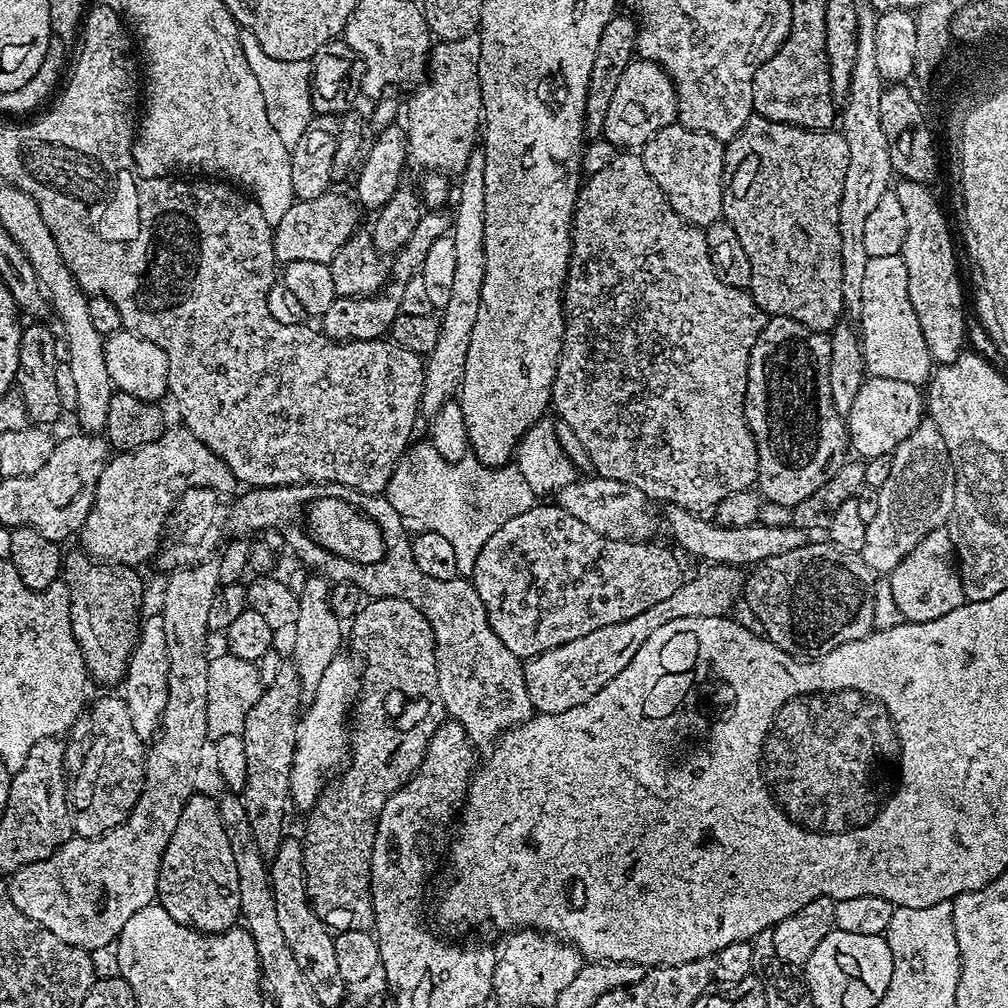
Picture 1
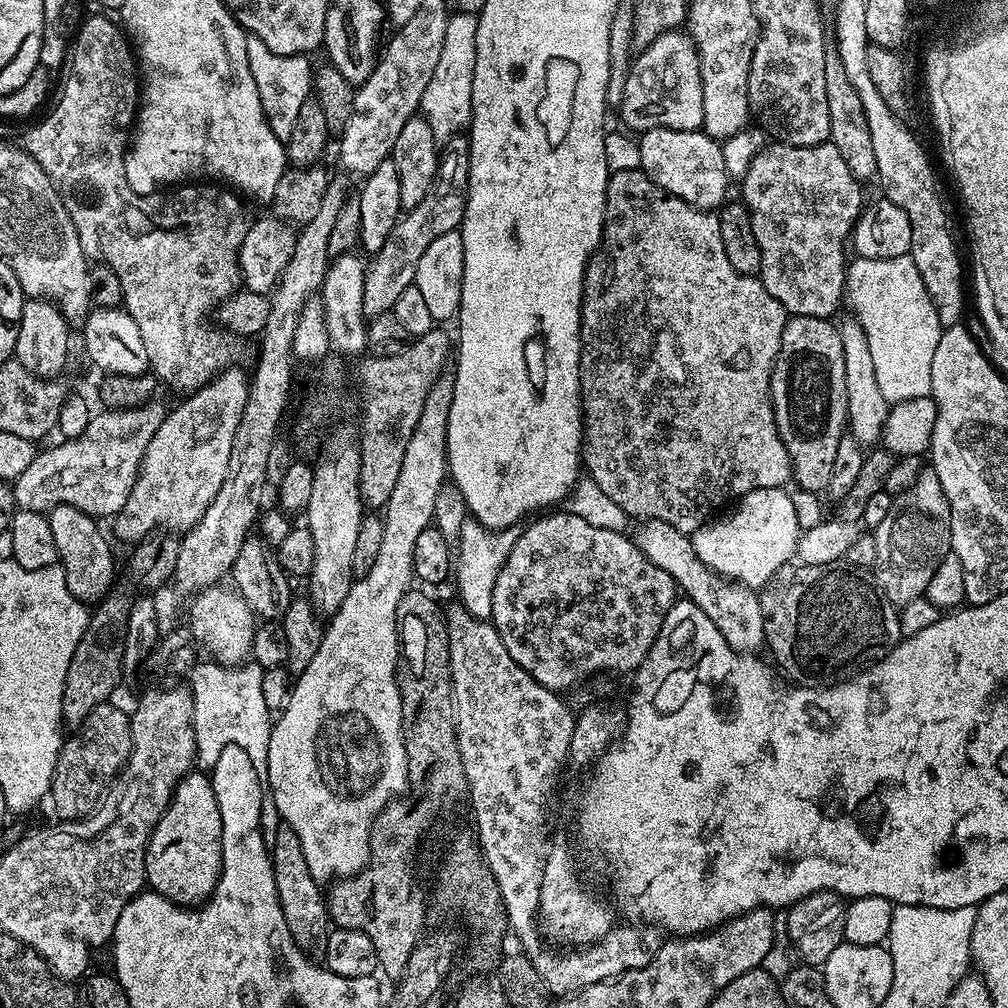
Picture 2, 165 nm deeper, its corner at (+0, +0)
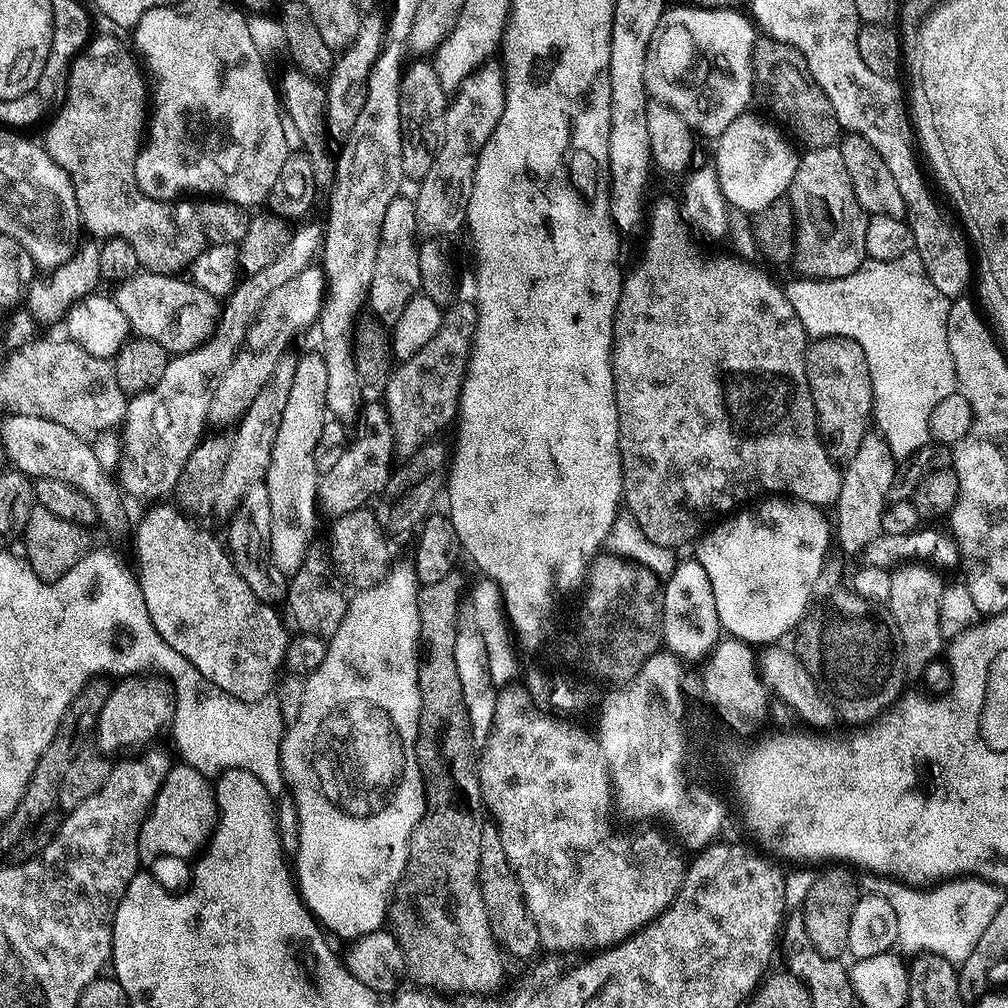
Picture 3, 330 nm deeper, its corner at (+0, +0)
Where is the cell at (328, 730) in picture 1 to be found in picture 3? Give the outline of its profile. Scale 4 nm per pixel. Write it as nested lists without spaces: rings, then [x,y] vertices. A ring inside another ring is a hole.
[[[410,562],[404,564],[393,563],[390,570],[385,573],[383,577],[376,584],[369,585],[368,588],[359,589],[348,601],[348,609],[342,618],[342,626],[338,626],[338,634],[334,634],[332,639],[327,641],[328,649],[326,650],[326,658],[322,658],[322,666],[318,666],[318,670],[314,670],[305,679],[304,685],[306,686],[306,694],[302,694],[302,710],[298,710],[298,718],[294,718],[284,730],[284,737],[280,743],[280,769],[284,775],[284,782],[287,791],[290,793],[292,801],[296,804],[296,817],[300,823],[300,840],[296,844],[296,851],[294,853],[294,879],[300,890],[300,897],[304,900],[304,905],[308,907],[309,912],[316,917],[317,921],[333,937],[348,936],[347,938],[355,938],[357,936],[365,936],[370,932],[379,932],[385,927],[386,924],[386,911],[390,902],[389,893],[396,887],[397,881],[404,873],[404,867],[407,866],[408,858],[408,843],[412,837],[413,830],[418,826],[418,822],[424,816],[424,780],[420,776],[420,767],[416,761],[416,738],[420,728],[420,656],[418,649],[420,647],[420,623],[418,622],[418,594],[420,593],[421,585],[416,578],[416,568]]]

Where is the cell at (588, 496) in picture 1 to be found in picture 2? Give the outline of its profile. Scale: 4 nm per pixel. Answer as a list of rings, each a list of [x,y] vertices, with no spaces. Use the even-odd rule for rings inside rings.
[[[660,521],[643,525],[641,528],[643,529],[639,532],[638,536],[635,535],[634,541],[644,556],[648,561],[658,566],[659,569],[671,575],[672,580],[676,582],[677,587],[683,592],[683,595],[694,602],[694,604],[702,610],[702,614],[710,619],[710,622],[712,622],[718,632],[722,634],[729,648],[741,654],[752,654],[758,651],[756,649],[759,647],[763,647],[765,643],[764,615],[761,610],[760,597],[755,591],[752,591],[739,582],[725,582],[721,577],[716,575],[716,573],[709,570],[709,568],[697,558],[697,555],[694,554],[691,537],[687,533],[674,531],[670,525]]]

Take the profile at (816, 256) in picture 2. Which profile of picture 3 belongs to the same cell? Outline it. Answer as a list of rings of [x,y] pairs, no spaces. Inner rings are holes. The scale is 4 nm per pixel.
[[[839,147],[813,148],[799,157],[796,173],[786,193],[786,200],[792,203],[796,216],[800,219],[800,229],[794,232],[794,256],[796,252],[796,268],[801,277],[809,280],[837,280],[846,278],[846,274],[854,274],[858,266],[863,264],[866,250],[866,226],[868,216],[860,207],[858,198],[854,198],[854,190],[850,186],[850,174],[846,174],[846,166],[842,162]]]

